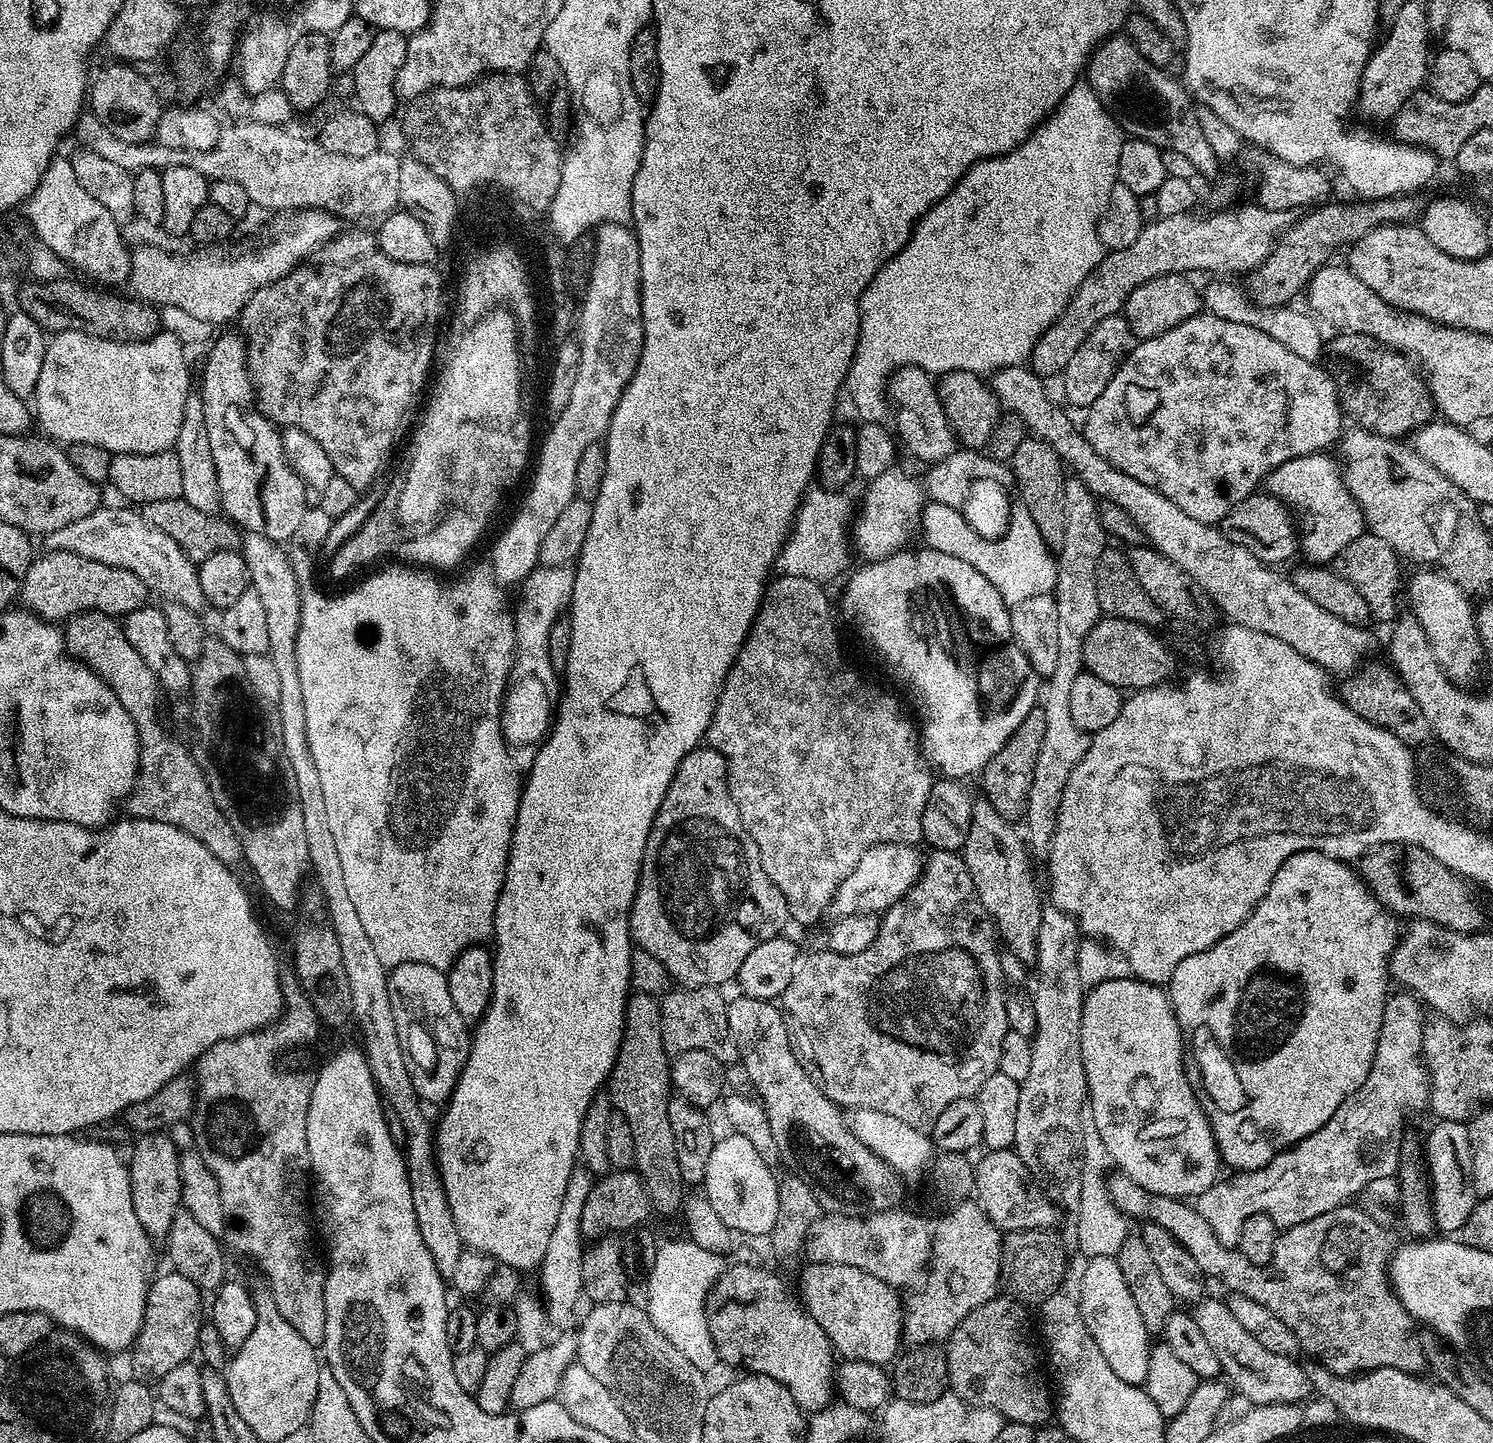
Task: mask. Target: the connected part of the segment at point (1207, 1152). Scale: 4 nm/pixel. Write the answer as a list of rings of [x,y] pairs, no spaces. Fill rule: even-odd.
[[[1135,978],[1103,980],[1101,984],[1091,985],[1087,989],[1084,1005],[1082,1006],[1080,1041],[1082,1042],[1084,1073],[1088,1083],[1087,1103],[1092,1105],[1094,1123],[1098,1126],[1098,1134],[1102,1134],[1102,1142],[1106,1142],[1106,1150],[1108,1151],[1108,1156],[1112,1159],[1113,1165],[1123,1175],[1129,1176],[1134,1182],[1138,1182],[1138,1186],[1142,1186],[1147,1192],[1152,1192],[1155,1196],[1195,1198],[1202,1195],[1211,1184],[1215,1184],[1221,1175],[1220,1168],[1222,1169],[1220,1150],[1216,1146],[1216,1139],[1212,1133],[1208,1115],[1202,1110],[1197,1089],[1190,1079],[1189,1069],[1188,1072],[1184,1069],[1184,1060],[1186,1064],[1186,1041],[1182,1030],[1178,1026],[1178,1018],[1174,1014],[1172,1002],[1168,999],[1167,991],[1159,984],[1148,984],[1145,980]]]

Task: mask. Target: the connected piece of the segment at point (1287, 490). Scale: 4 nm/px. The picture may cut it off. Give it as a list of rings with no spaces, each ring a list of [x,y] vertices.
[[[1321,450],[1309,456],[1290,458],[1269,472],[1266,481],[1267,495],[1276,496],[1298,517],[1302,529],[1298,548],[1302,556],[1304,552],[1303,559],[1313,566],[1331,565],[1343,548],[1366,532],[1360,503],[1350,494],[1341,465],[1328,455]]]

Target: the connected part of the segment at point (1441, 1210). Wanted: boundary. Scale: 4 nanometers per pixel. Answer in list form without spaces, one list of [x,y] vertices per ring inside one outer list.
[[[1440,1120],[1428,1132],[1428,1148],[1426,1144],[1426,1171],[1430,1177],[1432,1193],[1432,1217],[1436,1219],[1436,1228],[1444,1234],[1459,1233],[1460,1228],[1470,1218],[1470,1210],[1474,1210],[1477,1194],[1474,1190],[1474,1178],[1470,1170],[1470,1138],[1467,1123],[1458,1120]]]

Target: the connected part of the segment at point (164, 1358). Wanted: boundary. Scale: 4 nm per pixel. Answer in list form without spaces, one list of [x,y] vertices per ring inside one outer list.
[[[166,1270],[149,1283],[142,1324],[130,1349],[131,1375],[135,1379],[159,1382],[174,1367],[197,1355],[198,1330],[206,1320],[206,1308],[200,1305],[200,1297],[200,1288],[173,1270]]]

